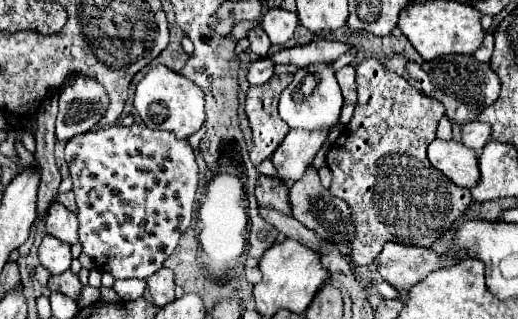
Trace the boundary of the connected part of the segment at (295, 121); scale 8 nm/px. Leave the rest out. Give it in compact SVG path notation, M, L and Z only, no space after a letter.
M316 62L314 66L298 68L294 80L280 96L280 116L290 128L306 128L306 130L320 130L336 126L342 108L342 92L338 80L334 76L332 64Z

